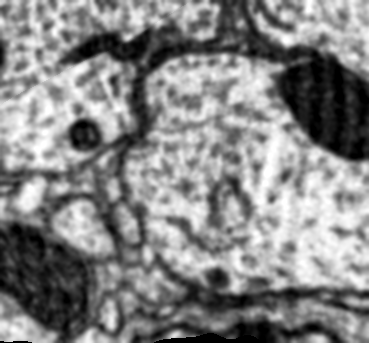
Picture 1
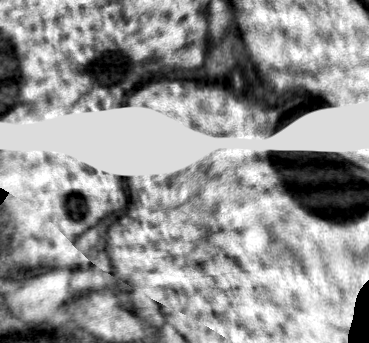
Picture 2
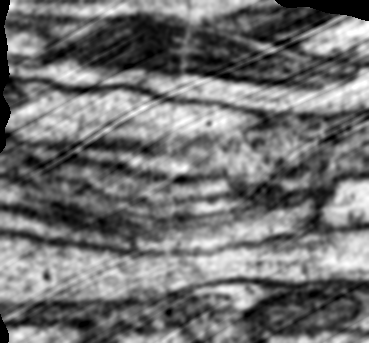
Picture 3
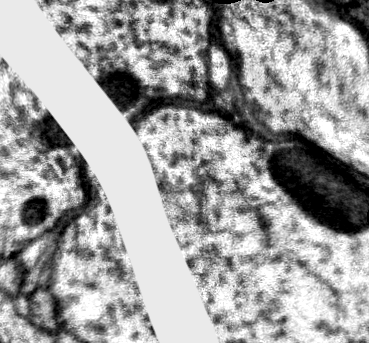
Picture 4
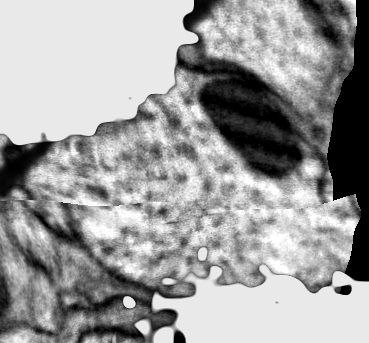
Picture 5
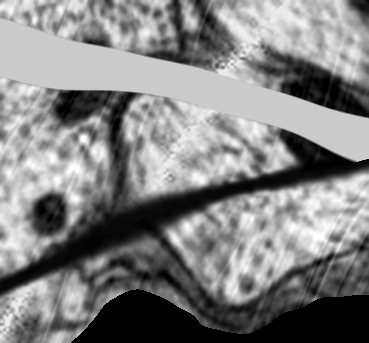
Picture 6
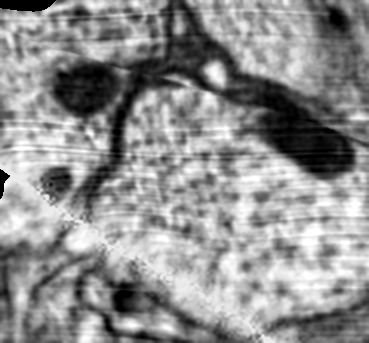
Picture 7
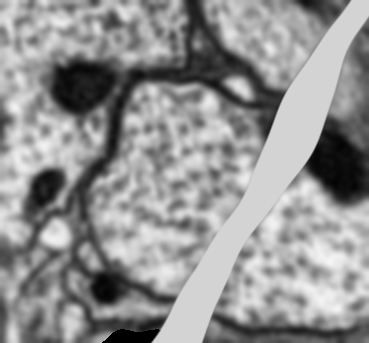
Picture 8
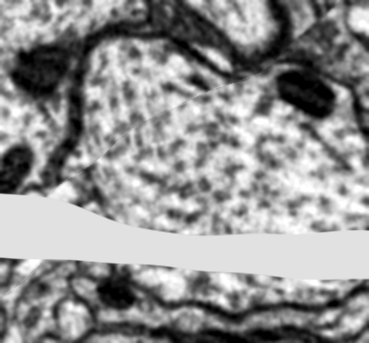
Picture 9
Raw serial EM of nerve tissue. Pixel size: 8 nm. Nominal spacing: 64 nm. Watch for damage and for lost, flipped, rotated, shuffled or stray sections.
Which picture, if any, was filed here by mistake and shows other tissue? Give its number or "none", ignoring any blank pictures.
3

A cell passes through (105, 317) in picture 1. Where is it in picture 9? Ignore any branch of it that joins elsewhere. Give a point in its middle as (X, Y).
(75, 317)

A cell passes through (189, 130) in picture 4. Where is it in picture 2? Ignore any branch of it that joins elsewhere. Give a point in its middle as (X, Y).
(235, 246)

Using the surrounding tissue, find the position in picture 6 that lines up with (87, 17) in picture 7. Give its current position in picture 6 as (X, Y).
(112, 7)

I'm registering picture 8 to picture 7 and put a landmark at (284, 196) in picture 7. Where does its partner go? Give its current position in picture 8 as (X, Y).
(311, 220)

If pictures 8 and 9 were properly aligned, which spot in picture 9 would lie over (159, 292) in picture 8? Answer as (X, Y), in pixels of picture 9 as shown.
(169, 296)

